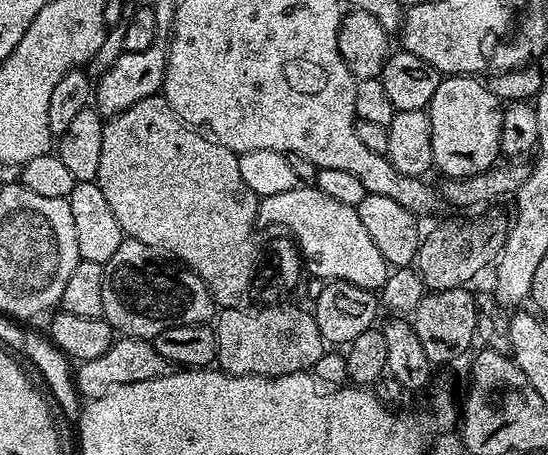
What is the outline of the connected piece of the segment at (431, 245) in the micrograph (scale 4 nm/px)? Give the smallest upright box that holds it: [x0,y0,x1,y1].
[414,220,498,290]

